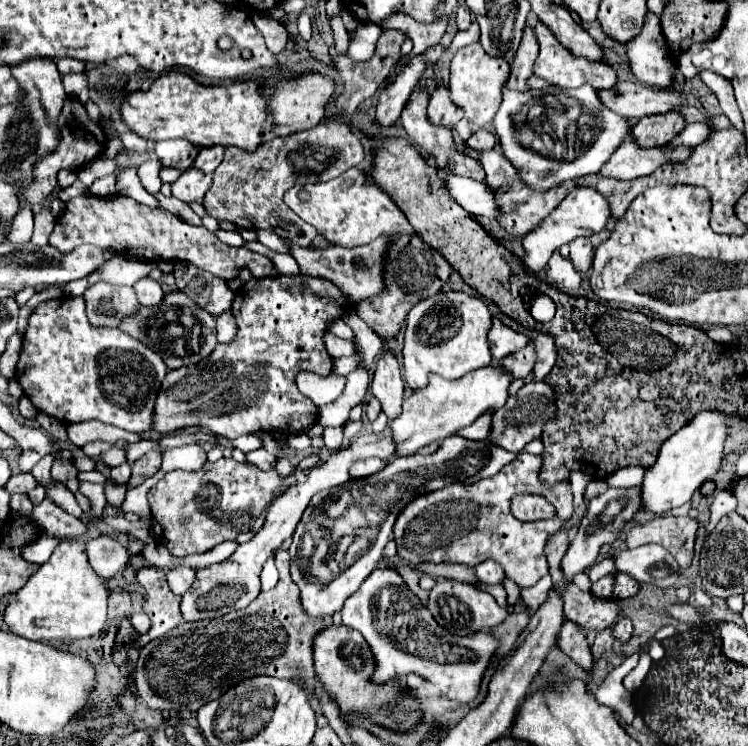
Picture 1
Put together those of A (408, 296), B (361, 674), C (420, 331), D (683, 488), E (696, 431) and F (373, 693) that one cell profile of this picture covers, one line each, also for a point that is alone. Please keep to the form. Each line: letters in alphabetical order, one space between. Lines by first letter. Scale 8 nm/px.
A
B F
C
D E

